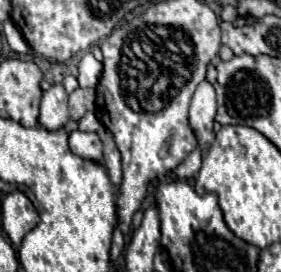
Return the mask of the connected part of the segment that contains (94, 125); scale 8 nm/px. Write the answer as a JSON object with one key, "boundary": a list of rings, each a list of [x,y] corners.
{"boundary":[[[94,111],[87,112],[78,122],[78,125],[82,131],[98,131],[102,127],[102,123]]]}

